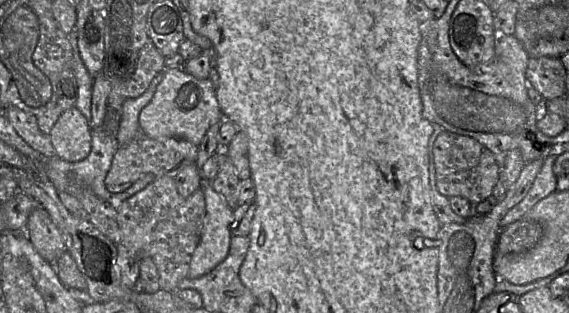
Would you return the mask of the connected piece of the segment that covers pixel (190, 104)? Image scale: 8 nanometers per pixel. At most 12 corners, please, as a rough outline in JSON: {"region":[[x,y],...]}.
{"region":[[164,71],[139,126],[198,147],[223,117],[209,78]]}

